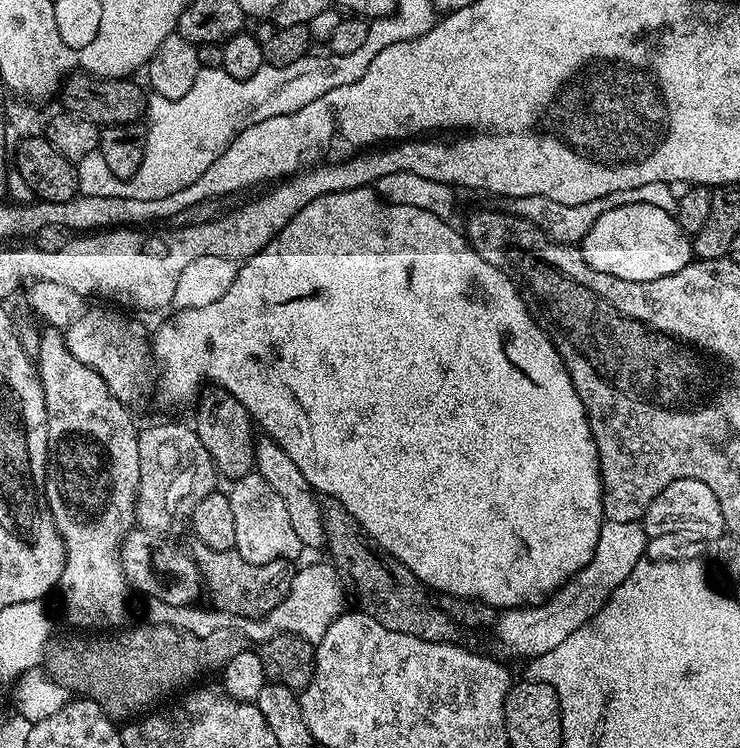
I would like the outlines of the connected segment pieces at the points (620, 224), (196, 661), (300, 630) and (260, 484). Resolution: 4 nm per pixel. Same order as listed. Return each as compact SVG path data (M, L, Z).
M627 204L608 210L590 226L578 247L584 261L594 266L594 270L630 274L634 282L650 282L674 274L694 259L689 233L680 229L675 215L645 204Z
M143 623L137 628L125 627L115 634L72 634L76 636L53 639L46 649L47 675L69 693L94 701L109 720L131 722L151 713L159 705L156 703L171 692L179 693L200 682L195 680L211 672L219 673L230 658L246 648L236 632L213 630L205 636L196 636L167 623Z
M331 563L308 564L301 572L299 569L293 575L290 594L286 594L284 601L263 617L262 624L272 634L300 636L309 642L318 642L322 634L326 634L330 622L337 620L340 613L345 611L344 600L346 601L346 593Z
M255 470L240 477L231 487L227 495L234 513L235 552L246 558L246 562L255 564L275 560L295 561L295 556L302 552L302 545L290 523L282 498L278 498L278 490L274 490L274 486L270 486L270 482L266 482L266 478L262 478Z

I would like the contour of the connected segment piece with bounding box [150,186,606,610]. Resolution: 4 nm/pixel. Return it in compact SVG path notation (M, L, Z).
M371 187L347 188L341 192L331 192L325 196L314 198L282 230L278 233L261 252L247 257L237 267L234 282L230 282L230 290L218 298L218 302L210 302L210 306L198 306L197 308L179 309L157 332L151 337L152 359L158 365L158 392L165 396L172 404L188 404L199 397L206 382L217 388L224 388L246 410L251 414L253 421L258 425L259 431L263 435L269 436L286 454L290 454L290 459L298 470L302 470L302 478L310 482L312 491L321 497L329 500L336 500L354 519L362 526L365 532L379 548L384 549L389 556L394 557L398 562L402 562L415 574L422 583L429 589L445 596L462 596L470 600L481 600L497 610L505 608L519 608L527 606L533 602L539 602L552 595L563 586L568 580L576 576L586 565L591 562L598 546L598 534L602 526L606 523L604 518L604 507L602 506L602 486L600 485L600 463L598 462L598 450L594 438L590 434L590 422L586 418L586 410L578 398L578 390L574 390L574 382L558 354L558 350L552 345L552 339L544 333L536 324L536 319L528 313L528 307L524 305L519 290L516 288L511 278L498 266L490 266L472 249L471 244L463 235L460 236L451 228L448 220L438 218L426 210L418 210L418 206L398 206L390 204L387 200L381 200Z

